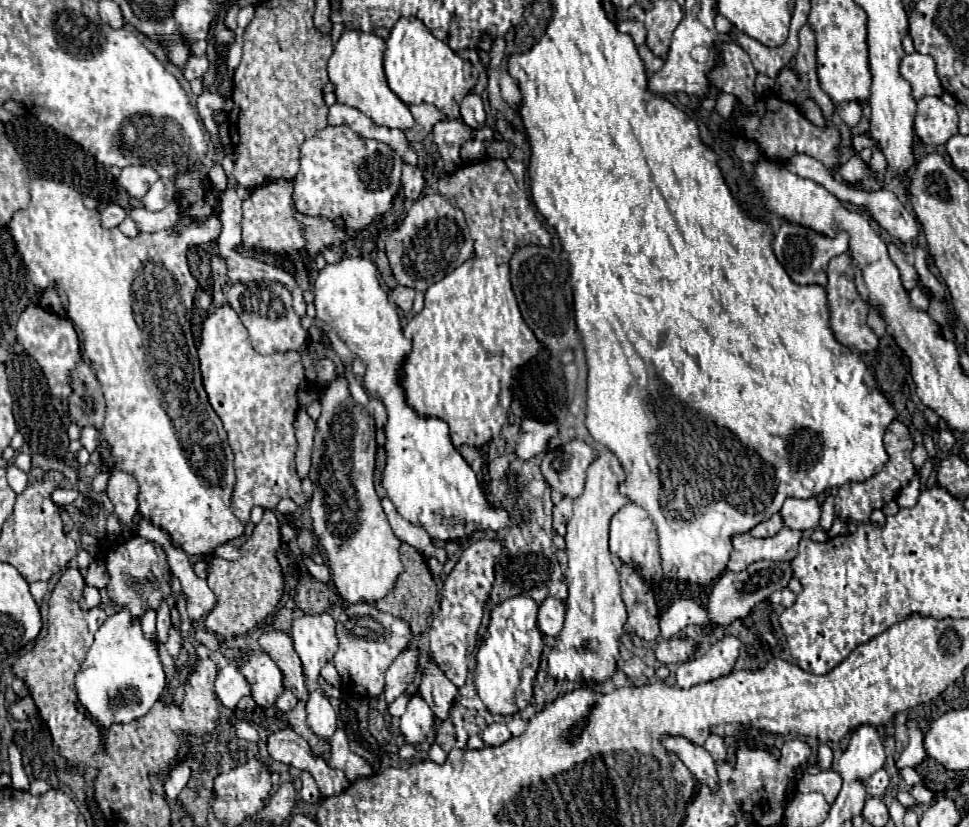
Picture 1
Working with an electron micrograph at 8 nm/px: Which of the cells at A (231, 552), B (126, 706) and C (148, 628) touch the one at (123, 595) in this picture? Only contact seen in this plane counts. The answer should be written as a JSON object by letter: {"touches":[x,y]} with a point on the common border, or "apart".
{"A":"apart","B":{"touches":[129,612]},"C":{"touches":[148,611]}}

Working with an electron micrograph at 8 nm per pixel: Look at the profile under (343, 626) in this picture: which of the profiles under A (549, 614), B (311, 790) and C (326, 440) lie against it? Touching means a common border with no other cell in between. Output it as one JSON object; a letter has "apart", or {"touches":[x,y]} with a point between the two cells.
{"A":"apart","B":"apart","C":{"touches":[360,602]}}

